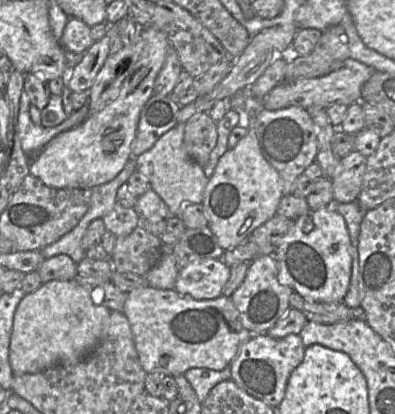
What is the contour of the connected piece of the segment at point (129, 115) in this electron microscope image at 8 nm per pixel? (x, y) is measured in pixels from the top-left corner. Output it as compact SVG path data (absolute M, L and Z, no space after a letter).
M143 26L140 36L145 42L141 57L122 83L117 99L107 104L101 111L90 114L81 124L53 137L30 162L30 175L53 188L88 189L111 181L124 168L132 157L132 142L136 136L141 110L154 94L156 77L165 62L170 47L167 35L156 27Z

